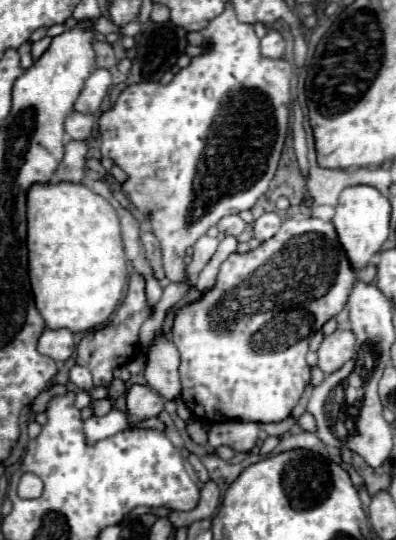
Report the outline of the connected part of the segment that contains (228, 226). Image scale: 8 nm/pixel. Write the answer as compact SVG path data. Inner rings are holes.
M228 215L228 217L218 221L218 231L226 233L226 235L236 235L238 237L244 231L244 227L246 227L246 223L238 215Z

